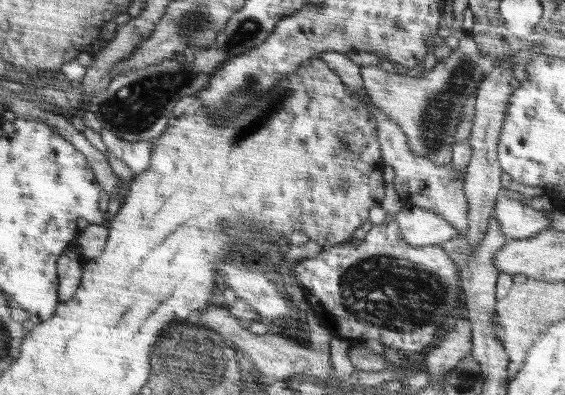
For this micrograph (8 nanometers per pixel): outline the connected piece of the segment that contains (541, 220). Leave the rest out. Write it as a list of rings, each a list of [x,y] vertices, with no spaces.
[[[507,197],[497,200],[493,215],[499,223],[499,231],[508,240],[530,238],[549,229],[549,212],[537,211],[519,200]]]

